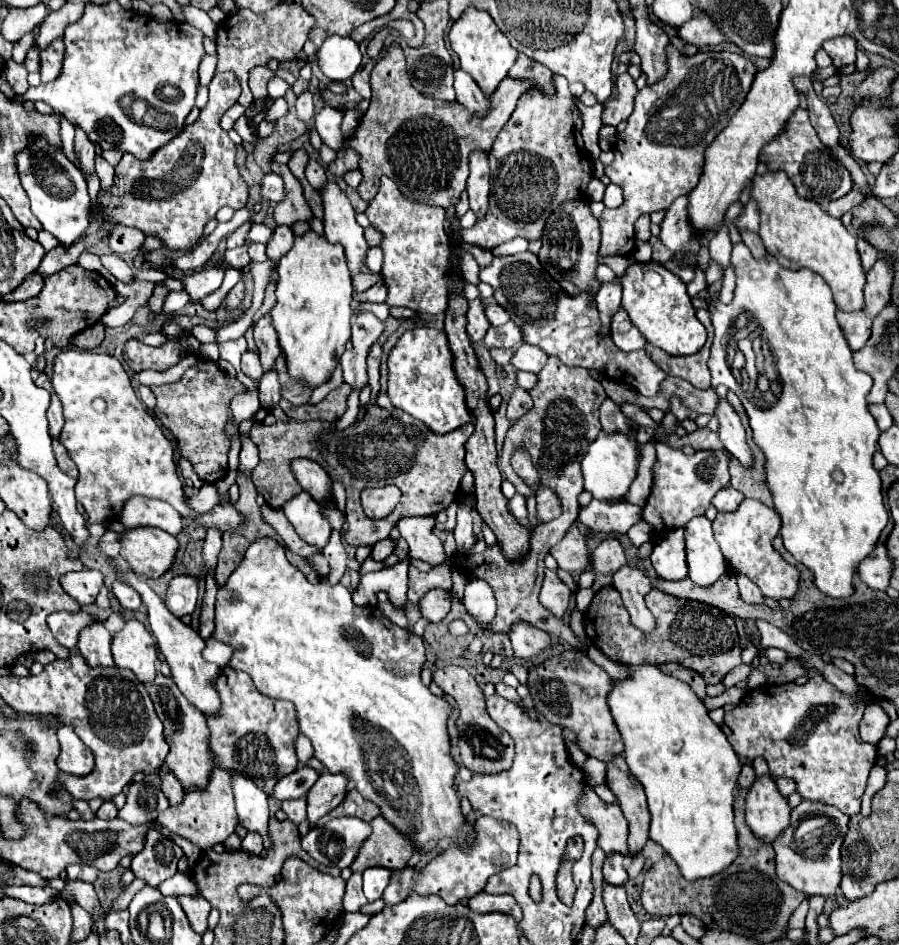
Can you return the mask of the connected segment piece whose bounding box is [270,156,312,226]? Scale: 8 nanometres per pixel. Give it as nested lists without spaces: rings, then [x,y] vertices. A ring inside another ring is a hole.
[[[272,156],[270,158],[270,170],[272,170],[272,174],[278,174],[284,180],[284,192],[286,192],[284,200],[278,202],[276,208],[274,208],[274,212],[272,212],[274,220],[278,224],[288,224],[290,226],[296,220],[308,220],[308,218],[312,218],[312,212],[310,212],[310,208],[308,208],[308,204],[306,204],[306,200],[302,196],[302,186],[292,176],[290,168],[278,164],[274,160],[274,156]]]

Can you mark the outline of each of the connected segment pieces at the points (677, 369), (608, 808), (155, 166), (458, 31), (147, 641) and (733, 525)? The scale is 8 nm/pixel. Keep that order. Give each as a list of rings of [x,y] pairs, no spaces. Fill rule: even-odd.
[[[698,310],[696,314],[708,330],[708,340],[698,354],[692,354],[688,358],[672,358],[672,356],[664,354],[662,350],[656,350],[656,346],[646,346],[646,352],[650,352],[652,358],[656,358],[656,362],[660,362],[660,368],[664,368],[664,372],[668,372],[670,376],[684,378],[692,386],[696,386],[700,390],[706,390],[706,388],[710,388],[710,372],[706,368],[706,360],[708,360],[712,338],[714,338],[714,328],[712,328],[708,310]]]
[[[586,786],[576,802],[578,812],[598,830],[598,846],[604,852],[628,854],[626,836],[628,822],[618,804],[608,804],[596,796],[592,786]]]
[[[216,74],[208,88],[210,100],[202,108],[198,120],[192,126],[186,126],[172,142],[156,150],[148,160],[132,158],[132,154],[122,156],[120,164],[114,166],[114,184],[106,192],[98,192],[100,206],[90,210],[92,220],[84,236],[68,248],[56,246],[46,252],[34,274],[50,276],[64,266],[76,264],[86,248],[108,240],[112,228],[118,224],[144,230],[148,236],[158,236],[168,250],[192,250],[198,244],[206,222],[214,218],[222,206],[232,206],[234,210],[246,206],[248,186],[234,164],[236,146],[220,128],[220,118],[236,104],[240,86],[234,74]],[[98,214],[102,214],[102,222],[96,218]]]
[[[468,6],[466,12],[452,24],[448,38],[450,38],[452,50],[460,58],[462,70],[466,70],[476,80],[476,84],[484,90],[486,96],[492,94],[492,90],[496,90],[496,86],[506,78],[508,70],[512,68],[512,64],[516,62],[516,56],[518,56],[518,52],[510,46],[508,38],[494,24],[492,16],[474,6]]]
[[[138,620],[126,626],[112,640],[112,656],[118,668],[128,668],[142,684],[154,682],[156,676],[156,640]]]
[[[744,500],[736,512],[716,516],[714,538],[720,544],[720,550],[730,566],[734,576],[750,578],[766,598],[780,602],[782,598],[792,600],[800,588],[800,572],[796,566],[788,564],[772,546],[772,540],[780,532],[780,516],[774,508],[764,506],[756,500]]]

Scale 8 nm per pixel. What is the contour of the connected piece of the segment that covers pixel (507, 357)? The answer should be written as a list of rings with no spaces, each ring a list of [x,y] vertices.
[[[502,348],[490,350],[490,354],[492,354],[492,358],[494,358],[494,362],[496,362],[498,366],[506,366],[506,364],[510,364],[510,360],[512,360],[512,356],[514,356],[512,350],[502,350]]]

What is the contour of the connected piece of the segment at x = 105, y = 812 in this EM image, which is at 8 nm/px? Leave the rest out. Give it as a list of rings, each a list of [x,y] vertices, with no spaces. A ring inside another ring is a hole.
[[[106,800],[106,802],[100,806],[100,810],[96,812],[96,816],[102,818],[102,820],[112,820],[112,818],[116,818],[116,814],[118,814],[118,808],[116,808],[114,802],[110,802],[110,800]]]

